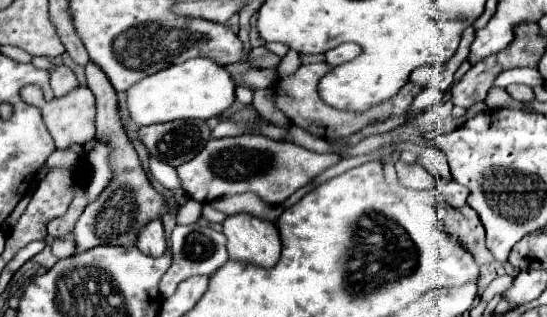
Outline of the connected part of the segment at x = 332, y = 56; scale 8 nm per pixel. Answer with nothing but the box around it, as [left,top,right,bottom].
[326,43,362,65]

